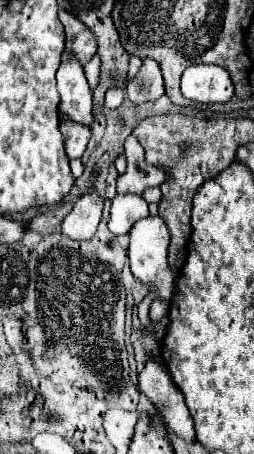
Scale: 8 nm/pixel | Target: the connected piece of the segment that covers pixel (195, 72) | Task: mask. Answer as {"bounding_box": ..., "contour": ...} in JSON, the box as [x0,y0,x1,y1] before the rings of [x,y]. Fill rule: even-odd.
{"bounding_box":[181,64,233,104],"contour":[[[199,64],[189,66],[181,78],[181,92],[185,98],[203,104],[229,102],[233,96],[233,86],[227,70],[221,66]]]}

